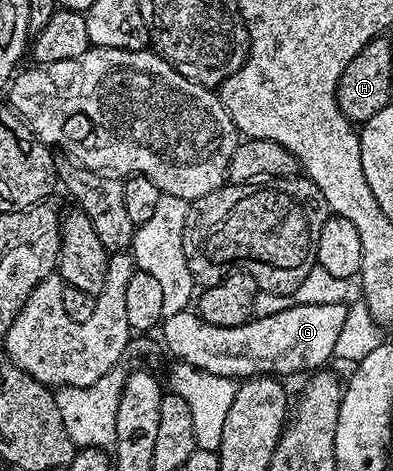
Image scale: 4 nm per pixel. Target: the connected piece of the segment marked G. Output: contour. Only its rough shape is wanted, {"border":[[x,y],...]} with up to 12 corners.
{"border":[[296,305],[240,326],[165,317],[172,359],[245,380],[314,373],[349,306]]}

